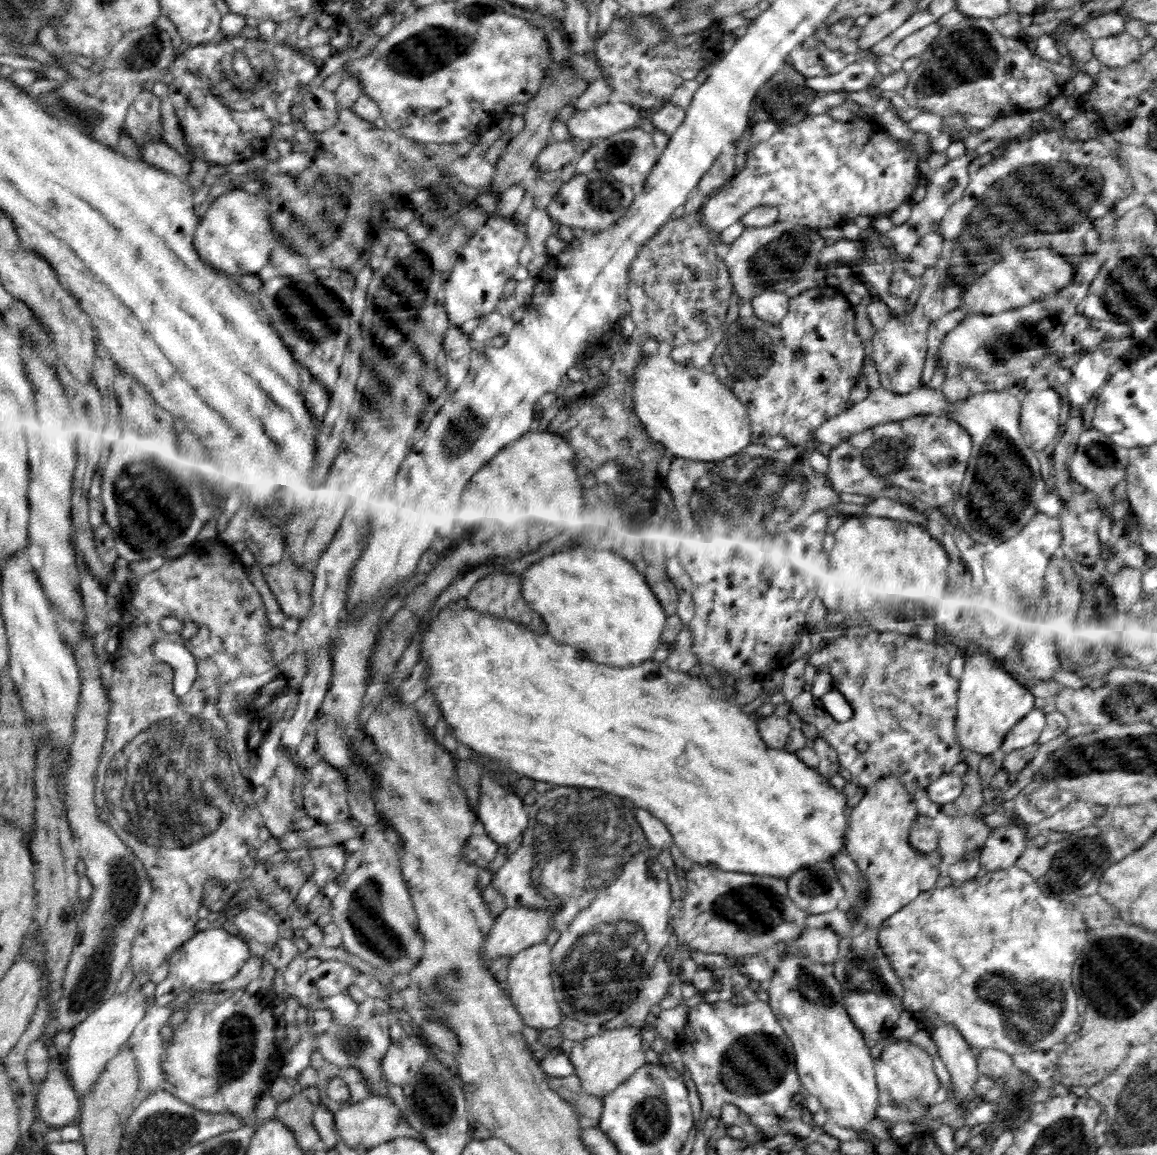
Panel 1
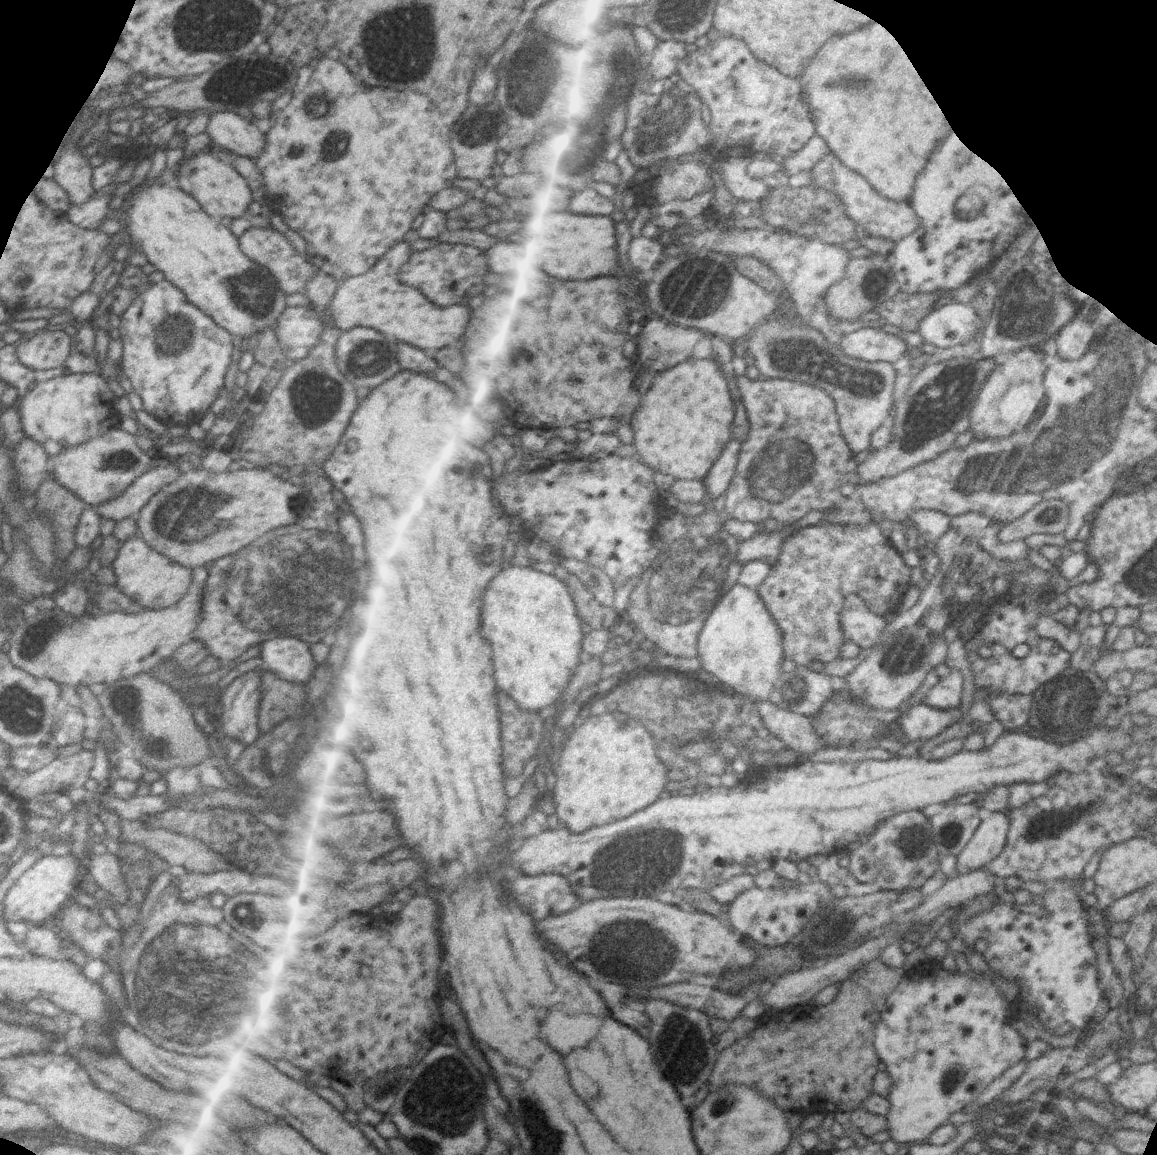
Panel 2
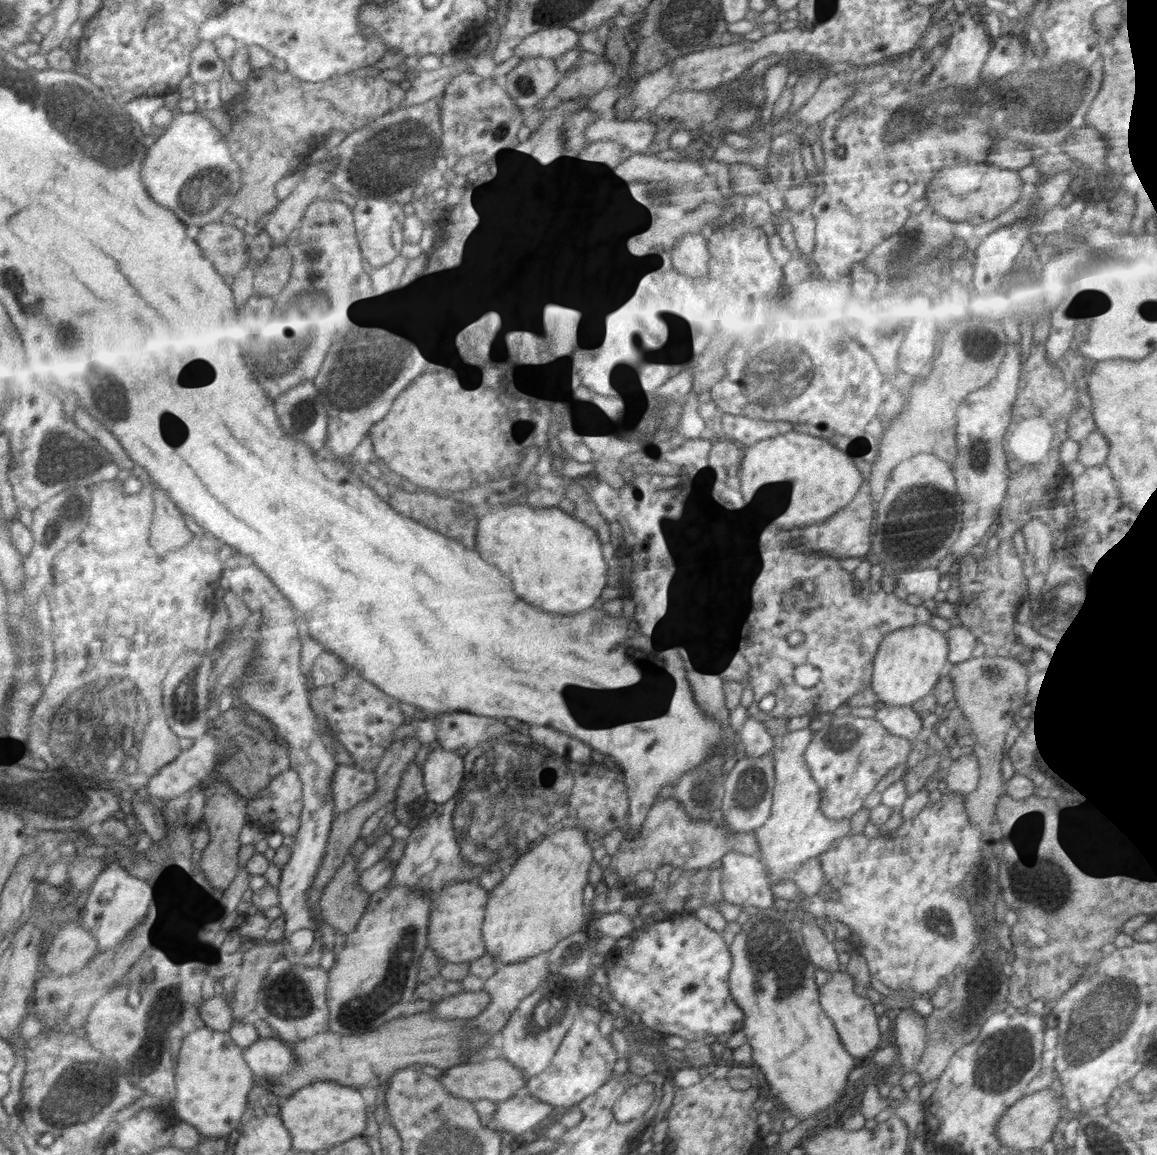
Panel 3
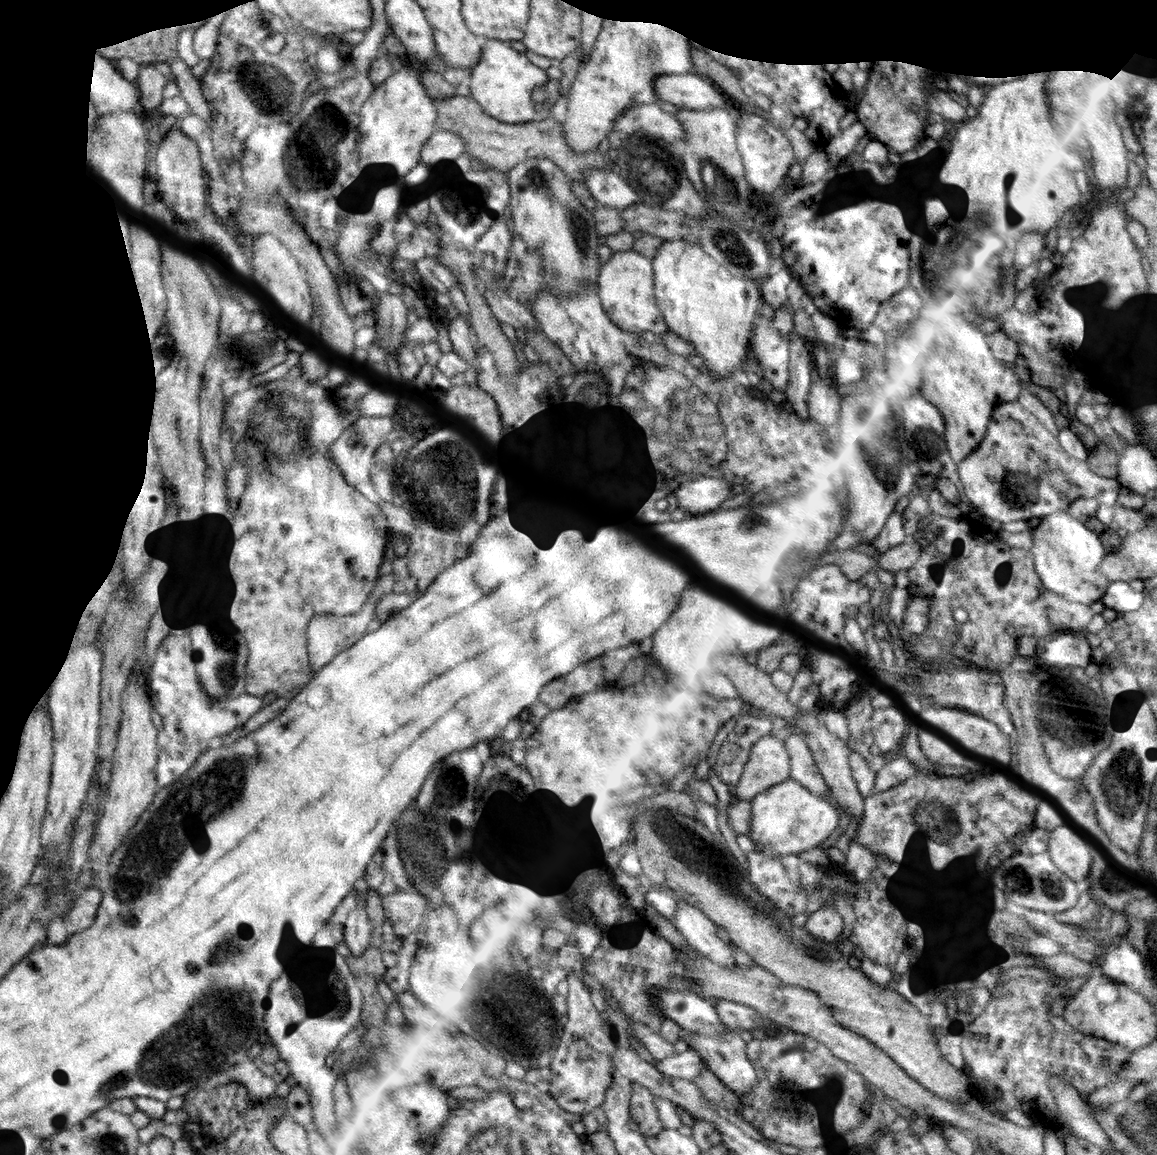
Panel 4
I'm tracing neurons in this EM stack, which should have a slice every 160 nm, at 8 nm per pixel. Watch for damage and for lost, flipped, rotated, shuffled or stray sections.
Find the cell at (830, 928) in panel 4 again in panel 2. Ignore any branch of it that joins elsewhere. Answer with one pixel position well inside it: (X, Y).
(862, 628)

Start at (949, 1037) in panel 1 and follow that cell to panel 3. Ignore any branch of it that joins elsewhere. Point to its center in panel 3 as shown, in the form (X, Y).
(910, 1029)

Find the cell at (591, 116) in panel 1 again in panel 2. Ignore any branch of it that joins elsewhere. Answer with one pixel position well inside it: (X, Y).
(987, 841)

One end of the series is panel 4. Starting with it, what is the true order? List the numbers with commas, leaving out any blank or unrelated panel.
4, 3, 2, 1

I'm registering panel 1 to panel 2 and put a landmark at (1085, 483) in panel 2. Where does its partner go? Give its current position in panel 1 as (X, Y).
(993, 173)

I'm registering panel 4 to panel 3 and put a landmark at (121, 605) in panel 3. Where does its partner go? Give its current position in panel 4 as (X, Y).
(289, 559)

